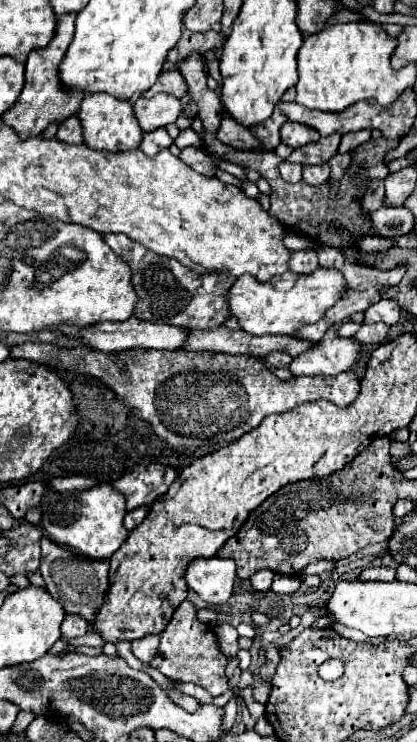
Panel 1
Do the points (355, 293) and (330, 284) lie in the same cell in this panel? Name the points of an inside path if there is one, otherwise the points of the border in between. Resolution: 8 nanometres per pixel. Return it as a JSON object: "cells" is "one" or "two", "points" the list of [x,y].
{"cells":"two","points":[[292,335],[302,326],[319,322],[324,317],[324,314],[340,300],[347,288],[345,278],[341,272],[338,272],[336,269],[321,267]]}

